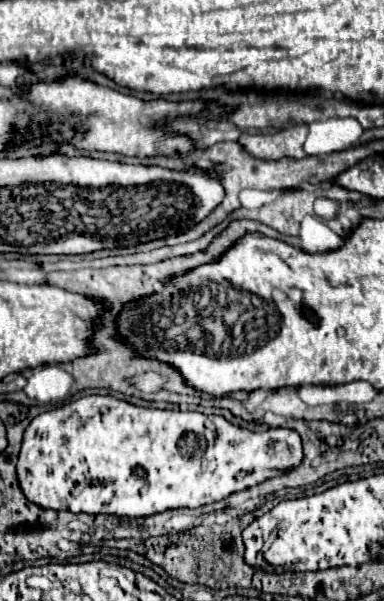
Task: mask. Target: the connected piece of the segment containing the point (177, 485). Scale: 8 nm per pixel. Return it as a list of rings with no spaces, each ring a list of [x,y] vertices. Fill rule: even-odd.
[[[88,395],[32,419],[24,433],[16,473],[26,499],[44,509],[146,517],[168,509],[202,507],[206,503],[220,501],[230,493],[244,491],[270,477],[296,469],[302,463],[302,457],[302,439],[292,429],[268,429],[254,433],[240,429],[218,415],[144,409],[114,397]]]

